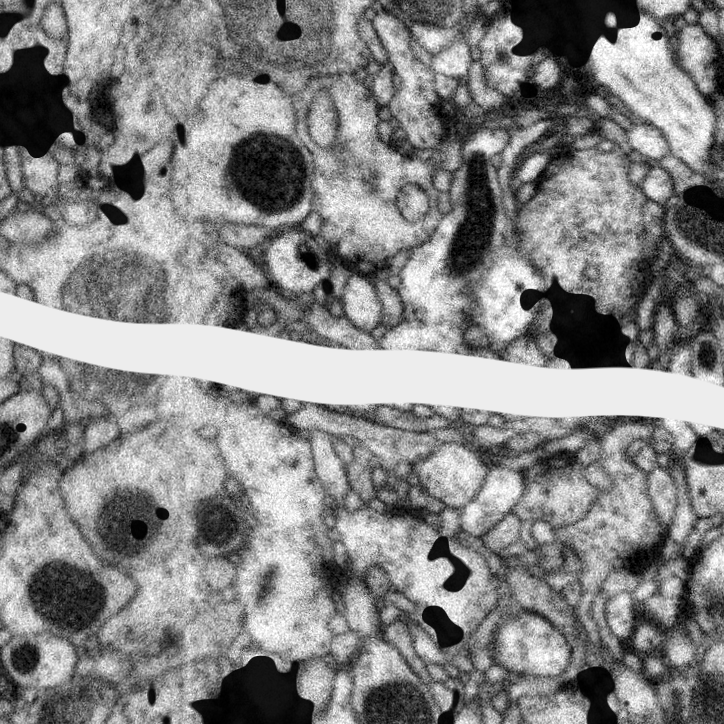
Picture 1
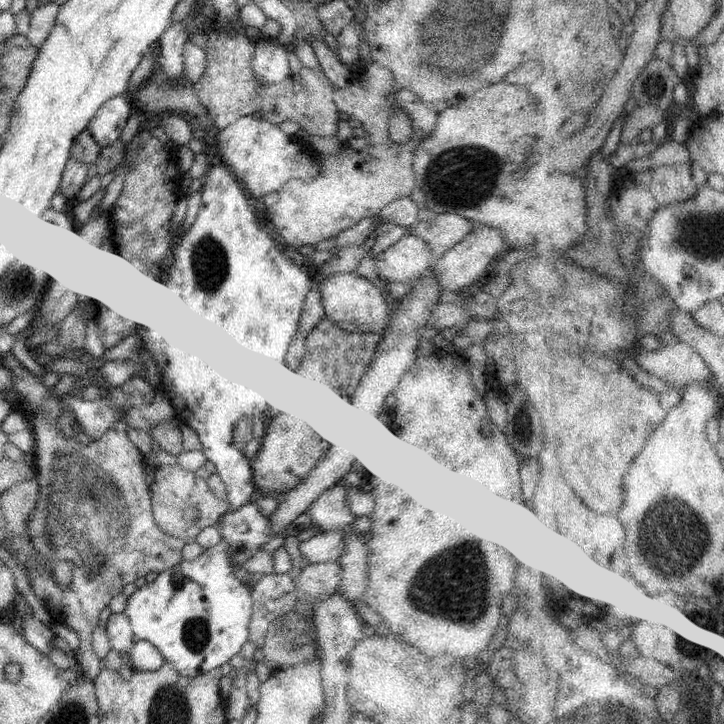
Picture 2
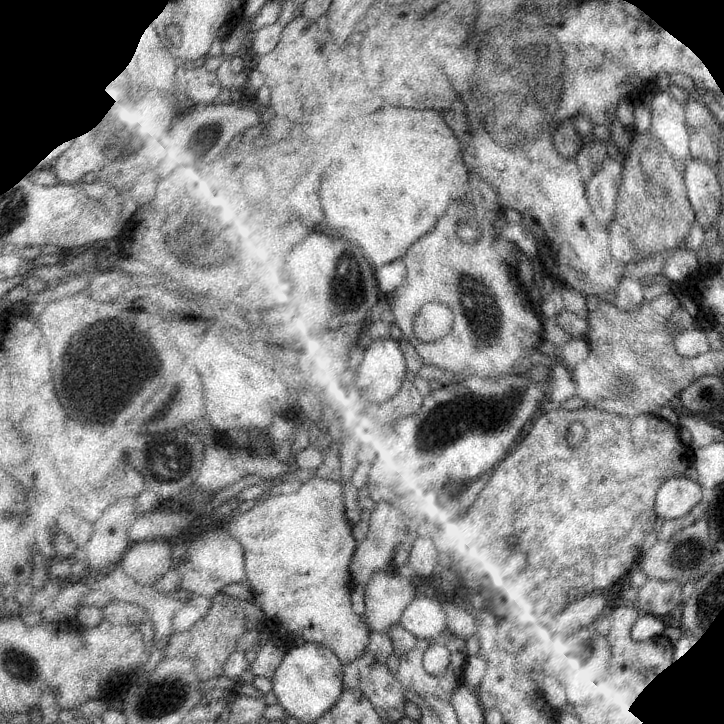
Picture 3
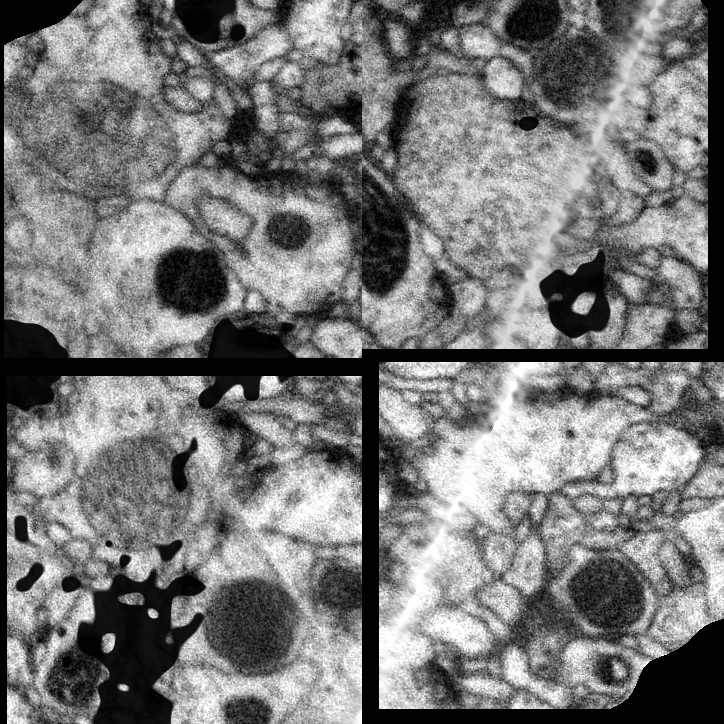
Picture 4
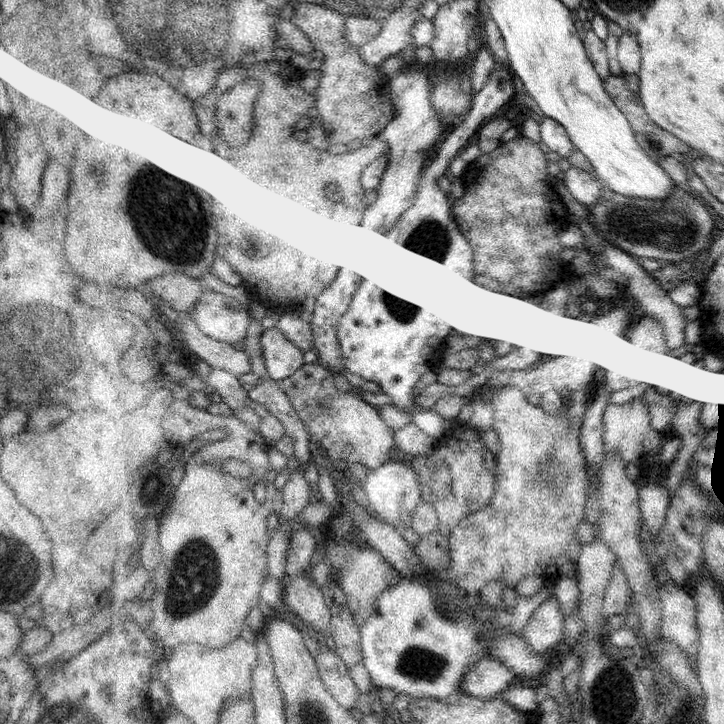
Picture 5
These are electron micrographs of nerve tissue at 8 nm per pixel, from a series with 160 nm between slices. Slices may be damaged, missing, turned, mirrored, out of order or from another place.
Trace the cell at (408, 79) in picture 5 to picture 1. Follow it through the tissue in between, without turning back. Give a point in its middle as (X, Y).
(436, 285)

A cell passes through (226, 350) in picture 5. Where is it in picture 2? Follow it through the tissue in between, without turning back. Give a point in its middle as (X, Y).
(461, 265)

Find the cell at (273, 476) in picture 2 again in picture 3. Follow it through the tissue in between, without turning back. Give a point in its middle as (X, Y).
(386, 598)

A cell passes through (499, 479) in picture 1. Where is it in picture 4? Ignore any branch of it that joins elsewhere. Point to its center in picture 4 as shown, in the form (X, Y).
(541, 329)

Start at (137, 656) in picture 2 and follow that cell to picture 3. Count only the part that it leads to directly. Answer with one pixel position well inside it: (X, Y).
(310, 679)

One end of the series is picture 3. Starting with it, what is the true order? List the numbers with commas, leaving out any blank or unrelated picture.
3, 4, 1, 5, 2

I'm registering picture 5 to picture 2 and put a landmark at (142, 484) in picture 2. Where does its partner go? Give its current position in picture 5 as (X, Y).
(490, 443)

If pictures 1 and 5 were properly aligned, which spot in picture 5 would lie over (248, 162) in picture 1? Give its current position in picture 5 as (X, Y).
(148, 206)

